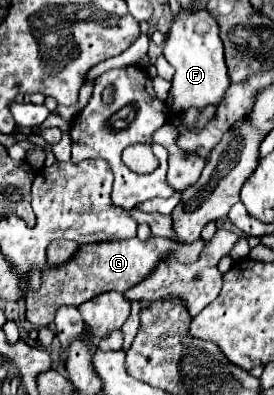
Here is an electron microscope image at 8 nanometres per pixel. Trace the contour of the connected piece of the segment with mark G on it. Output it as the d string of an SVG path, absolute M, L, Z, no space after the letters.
M135 236L129 240L93 242L93 244L79 246L79 250L65 264L45 268L45 272L41 274L39 290L35 290L25 298L25 304L27 304L25 320L35 328L49 326L55 318L55 312L61 306L79 306L95 298L97 294L109 292L109 290L125 292L129 286L135 286L137 282L141 282L141 278L145 278L145 274L149 274L149 270L153 270L153 266L157 266L157 262L165 258L167 252L175 252L177 258L181 258L181 262L193 262L197 260L201 246L205 246L203 240L181 246L181 244L169 242L169 238L159 238L159 236L149 236L145 242L141 242Z

